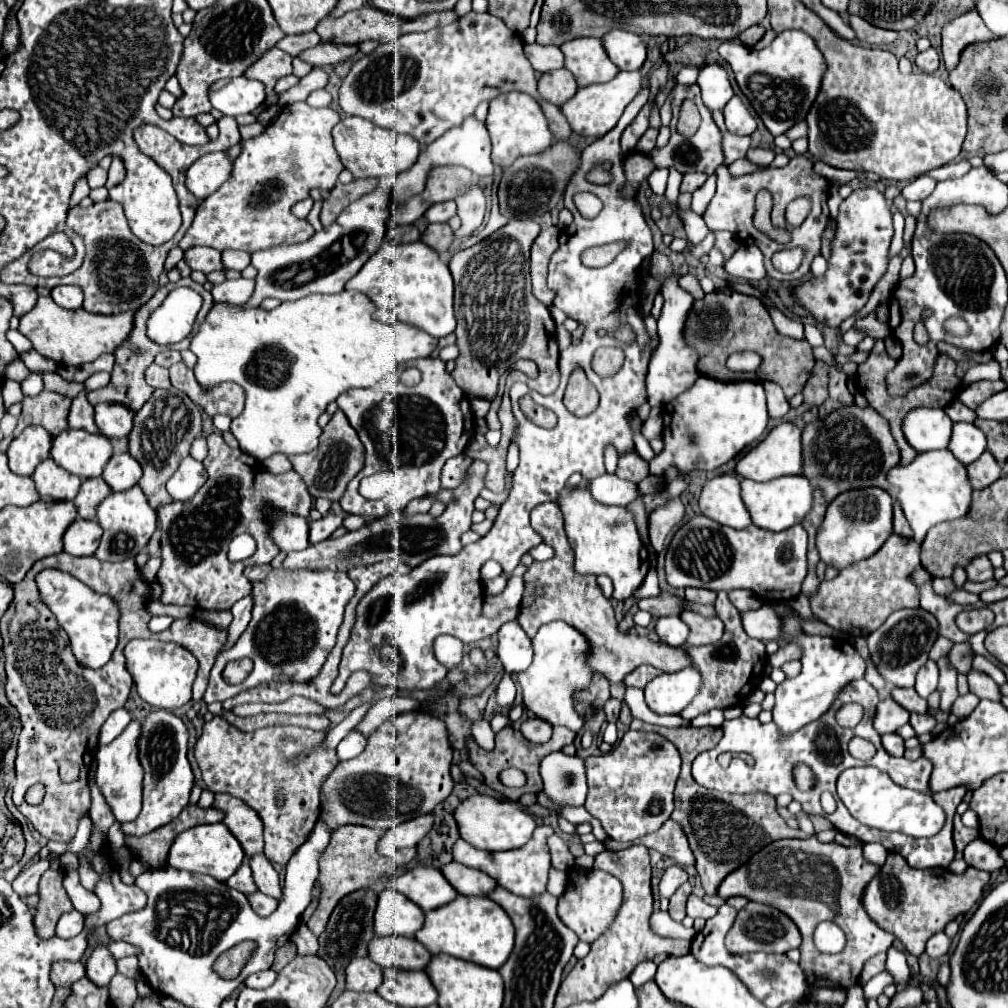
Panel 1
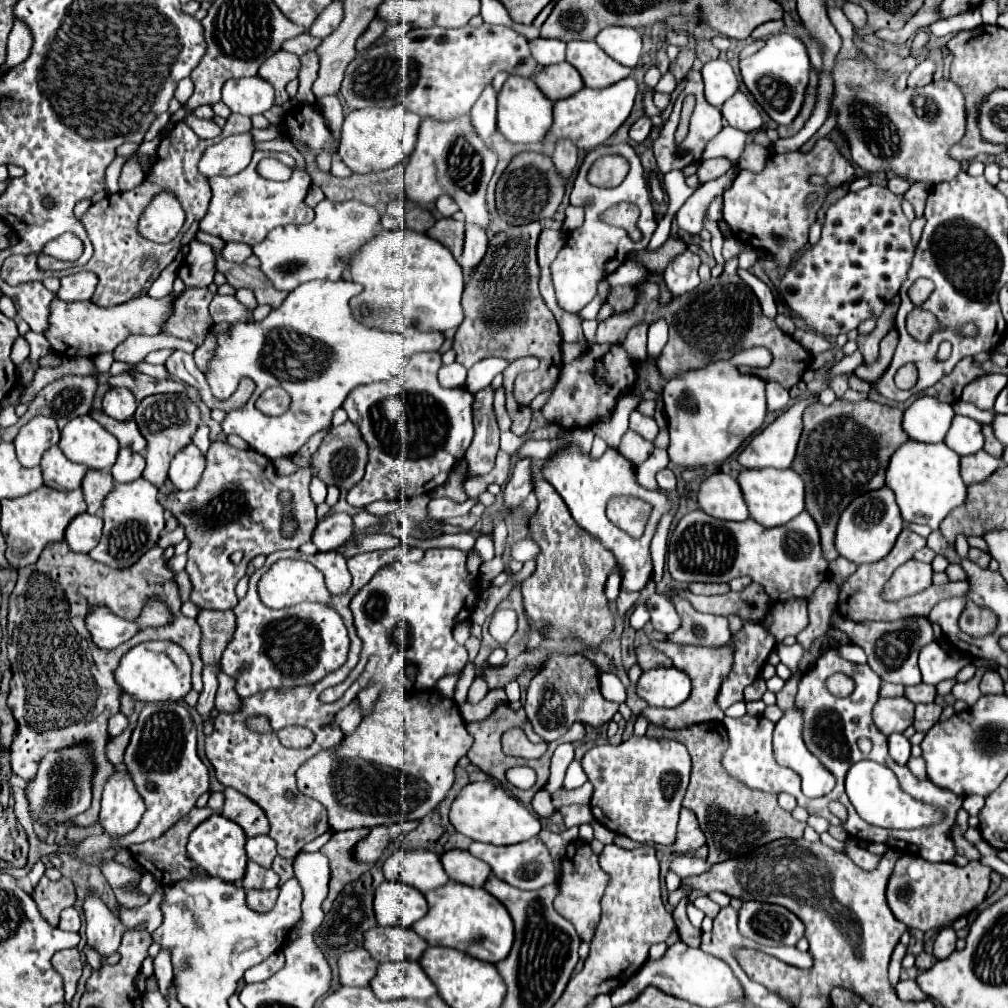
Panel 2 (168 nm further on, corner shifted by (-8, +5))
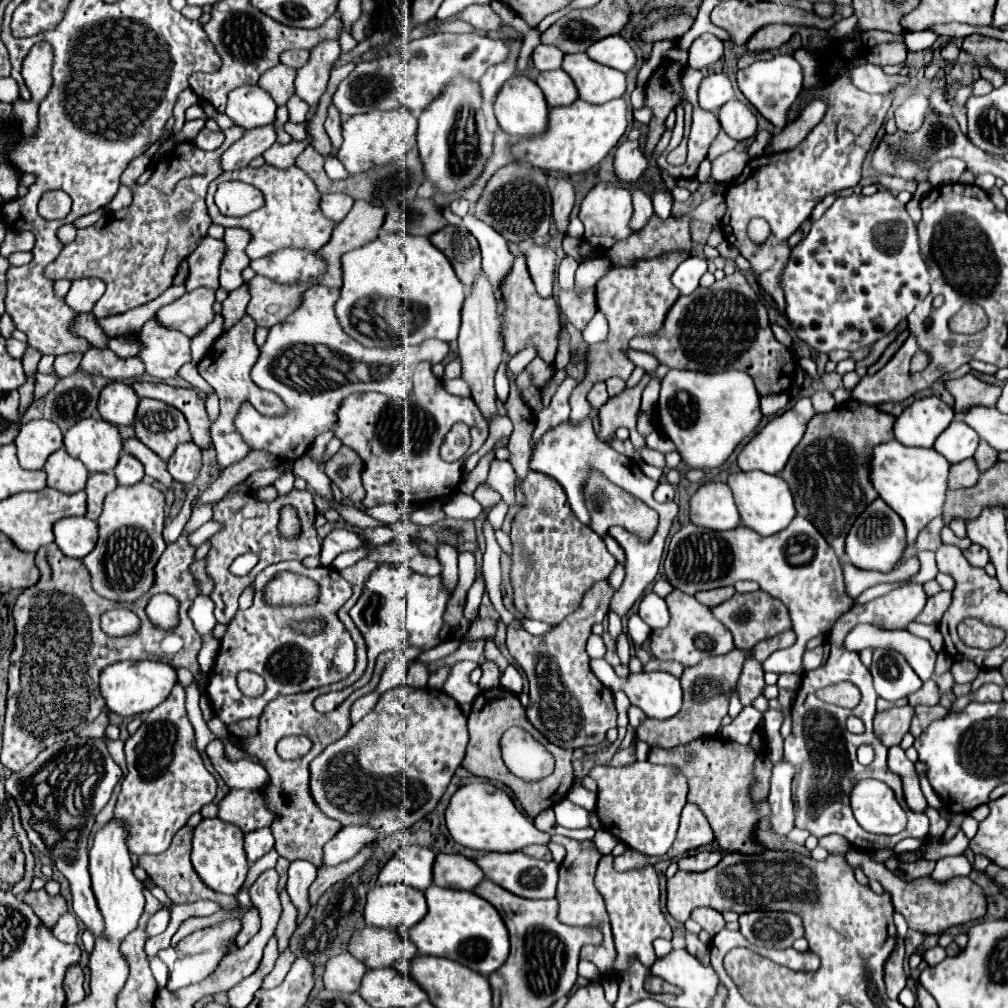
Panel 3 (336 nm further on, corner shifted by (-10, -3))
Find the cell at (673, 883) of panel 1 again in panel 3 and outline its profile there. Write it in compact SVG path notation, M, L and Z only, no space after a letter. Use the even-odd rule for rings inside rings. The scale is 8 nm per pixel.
M700 851L696 855L678 859L678 867L684 871L706 871L706 869L712 869L714 865L718 865L720 859L722 859L720 851Z

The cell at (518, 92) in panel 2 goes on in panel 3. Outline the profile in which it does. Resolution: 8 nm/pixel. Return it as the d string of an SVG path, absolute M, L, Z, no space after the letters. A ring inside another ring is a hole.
M514 75L500 87L494 103L494 113L496 113L498 125L516 139L536 137L544 133L544 129L548 127L548 105L544 101L542 89L538 89L538 85L526 75Z

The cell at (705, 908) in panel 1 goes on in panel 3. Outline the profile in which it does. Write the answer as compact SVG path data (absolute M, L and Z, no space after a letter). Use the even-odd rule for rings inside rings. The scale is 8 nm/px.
M698 907L698 909L694 909L694 911L692 911L692 919L694 919L704 931L708 931L712 937L724 929L724 917L722 917L722 913L718 913L718 911L714 911L714 909L708 909L708 907Z

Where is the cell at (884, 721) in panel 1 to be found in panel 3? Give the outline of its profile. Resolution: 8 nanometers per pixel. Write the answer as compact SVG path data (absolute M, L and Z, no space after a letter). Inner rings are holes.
M910 705L904 707L894 707L882 713L876 713L874 717L874 735L886 745L894 747L900 745L902 737L910 729L910 719L912 719L914 709Z

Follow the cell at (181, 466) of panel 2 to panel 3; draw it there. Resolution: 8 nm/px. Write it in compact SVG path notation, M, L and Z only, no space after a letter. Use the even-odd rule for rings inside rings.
M192 441L178 445L168 461L170 475L174 477L174 481L180 483L192 483L198 477L200 467L202 467L202 451Z

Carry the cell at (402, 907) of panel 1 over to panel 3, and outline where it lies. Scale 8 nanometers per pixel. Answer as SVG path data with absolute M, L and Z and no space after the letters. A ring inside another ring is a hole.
M394 883L394 885L374 885L368 891L366 907L364 907L364 921L372 927L382 929L398 929L400 925L416 925L426 915L426 899L420 889L414 889L410 885Z

